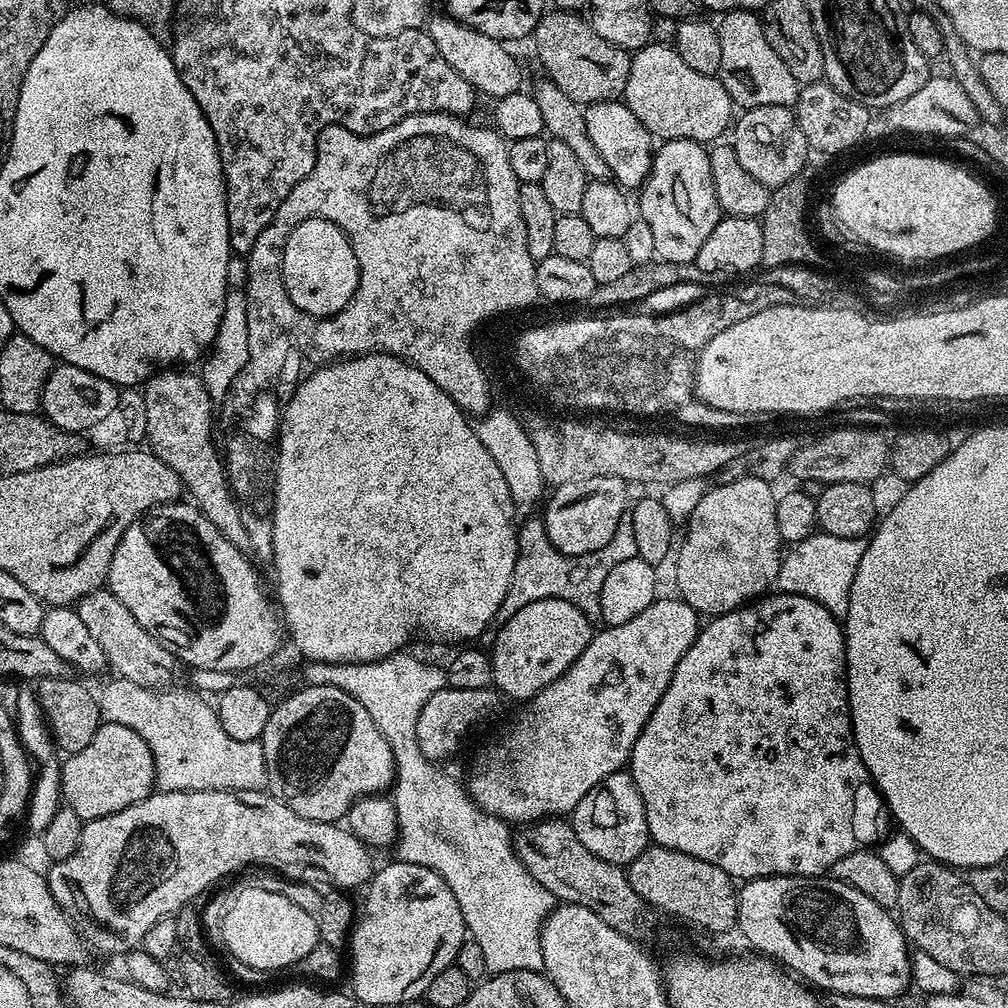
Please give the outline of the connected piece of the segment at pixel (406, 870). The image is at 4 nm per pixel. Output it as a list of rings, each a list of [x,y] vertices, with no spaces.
[[[397,862],[397,864],[388,864],[385,868],[377,867],[371,880],[366,885],[368,893],[364,896],[364,909],[359,909],[358,915],[354,920],[354,927],[350,933],[350,949],[352,948],[352,989],[351,995],[359,1000],[361,1005],[368,1004],[404,1004],[407,1000],[416,1000],[425,995],[430,986],[430,982],[441,970],[453,967],[459,948],[464,944],[466,939],[466,929],[464,926],[464,915],[458,906],[458,898],[454,898],[454,894],[450,890],[450,886],[446,886],[446,882],[438,874],[434,874],[434,870],[430,870],[426,866],[418,866],[417,864],[406,864]]]

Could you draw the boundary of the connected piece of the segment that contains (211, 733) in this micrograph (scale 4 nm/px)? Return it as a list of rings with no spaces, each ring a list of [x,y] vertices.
[[[112,678],[98,692],[101,717],[109,724],[130,726],[130,730],[150,746],[156,788],[162,792],[259,792],[267,789],[263,743],[260,740],[238,742],[238,738],[230,738],[230,734],[222,730],[215,707],[207,704],[203,695],[187,687],[176,687],[157,690]]]

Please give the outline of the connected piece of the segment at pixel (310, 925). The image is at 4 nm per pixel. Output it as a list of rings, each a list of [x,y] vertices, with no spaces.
[[[249,886],[233,898],[220,924],[220,936],[229,954],[248,968],[291,969],[314,950],[318,942],[318,925],[314,916],[302,910],[302,906],[294,906],[290,898]]]

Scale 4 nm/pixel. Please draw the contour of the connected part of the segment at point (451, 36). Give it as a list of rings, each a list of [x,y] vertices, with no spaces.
[[[441,14],[427,21],[426,31],[428,37],[438,46],[438,54],[470,82],[477,93],[484,92],[491,98],[499,98],[506,94],[514,94],[521,91],[524,76],[520,73],[520,64],[507,52],[505,45],[501,41],[490,38],[470,26],[466,26],[461,20],[454,20],[447,14]]]

